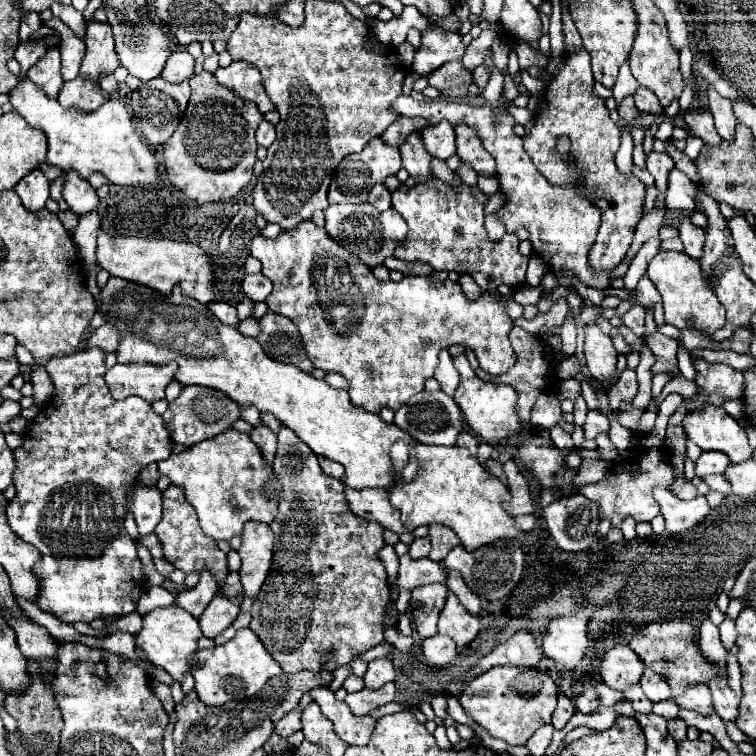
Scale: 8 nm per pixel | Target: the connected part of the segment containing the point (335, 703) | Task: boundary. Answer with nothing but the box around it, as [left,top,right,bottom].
[311,687,377,745]

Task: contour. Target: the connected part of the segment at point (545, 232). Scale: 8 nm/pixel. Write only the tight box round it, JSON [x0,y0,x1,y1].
[395,95,611,289]

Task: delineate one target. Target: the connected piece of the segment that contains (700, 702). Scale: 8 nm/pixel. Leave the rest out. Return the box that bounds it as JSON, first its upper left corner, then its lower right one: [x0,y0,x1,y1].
[675,685,715,715]

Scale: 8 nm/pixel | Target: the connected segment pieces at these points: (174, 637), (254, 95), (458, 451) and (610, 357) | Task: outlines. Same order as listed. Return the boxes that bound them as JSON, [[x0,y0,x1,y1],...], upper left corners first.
[[135,605,201,683],[215,61,275,113],[389,443,527,551],[585,325,617,381]]

